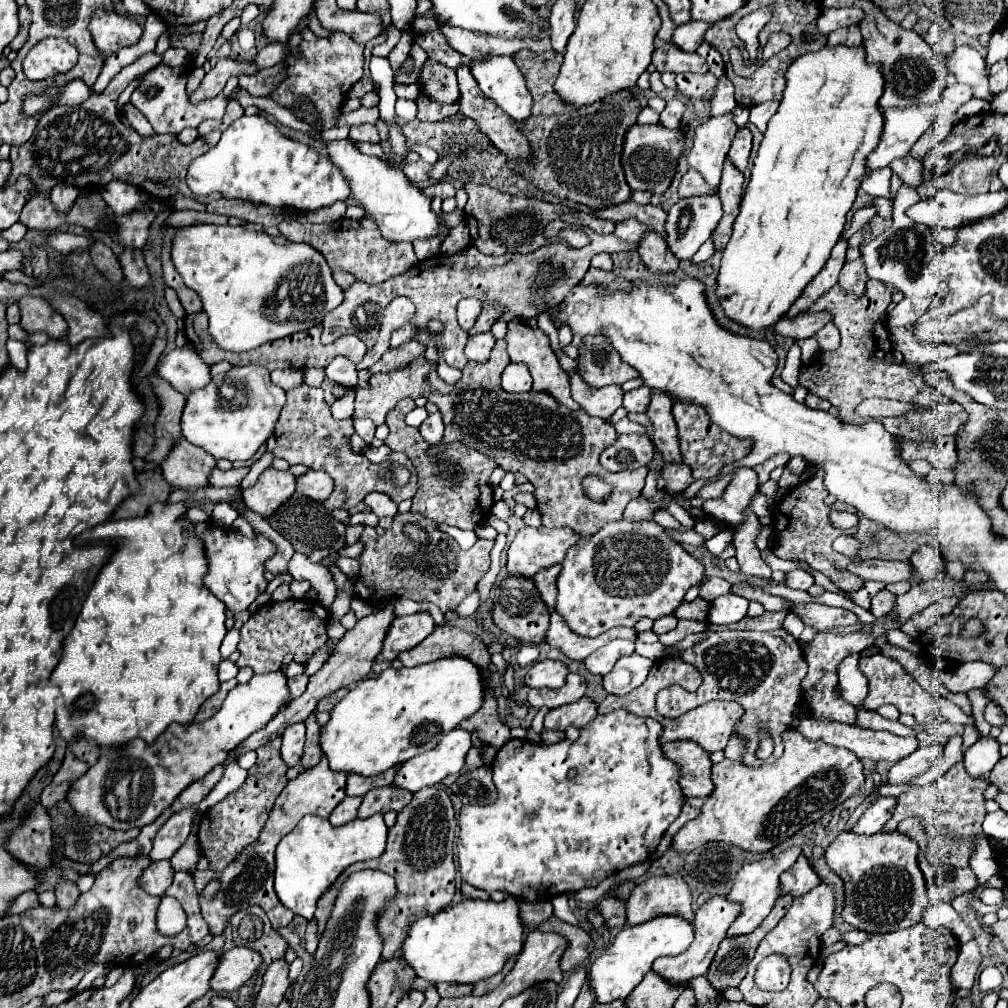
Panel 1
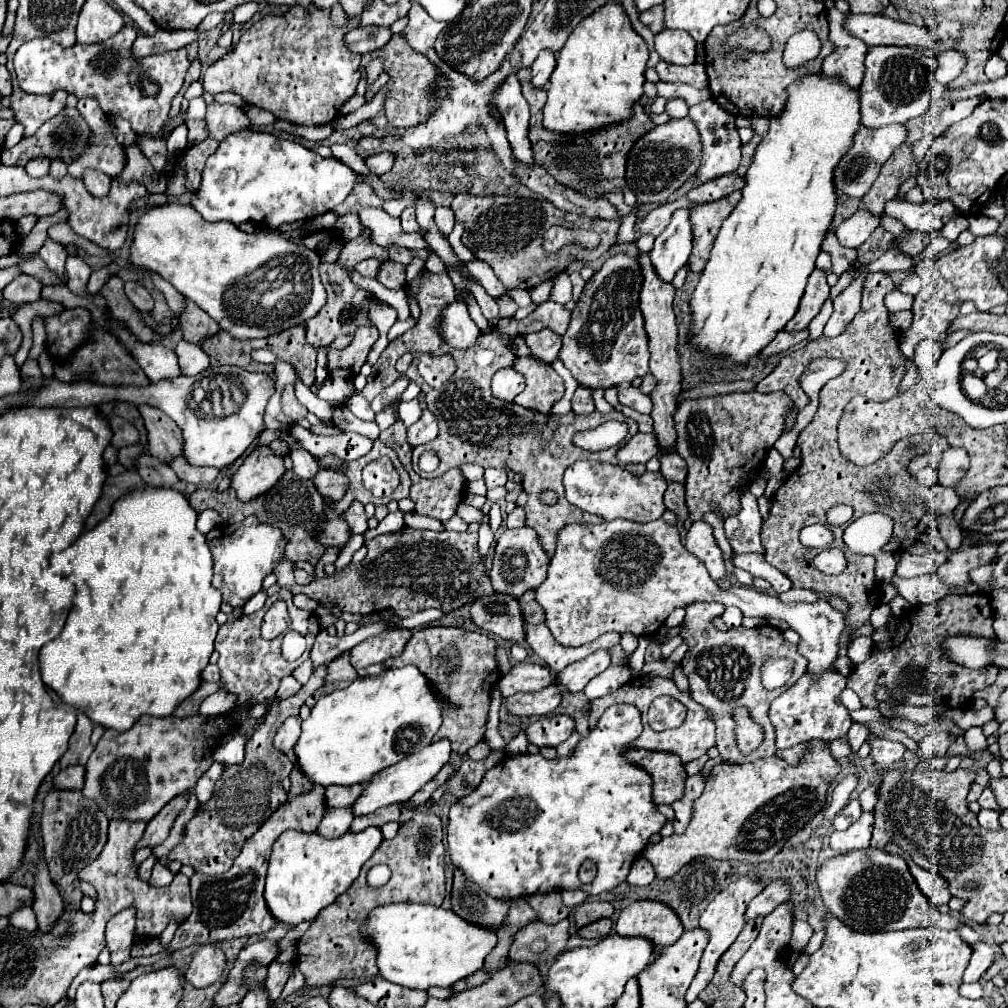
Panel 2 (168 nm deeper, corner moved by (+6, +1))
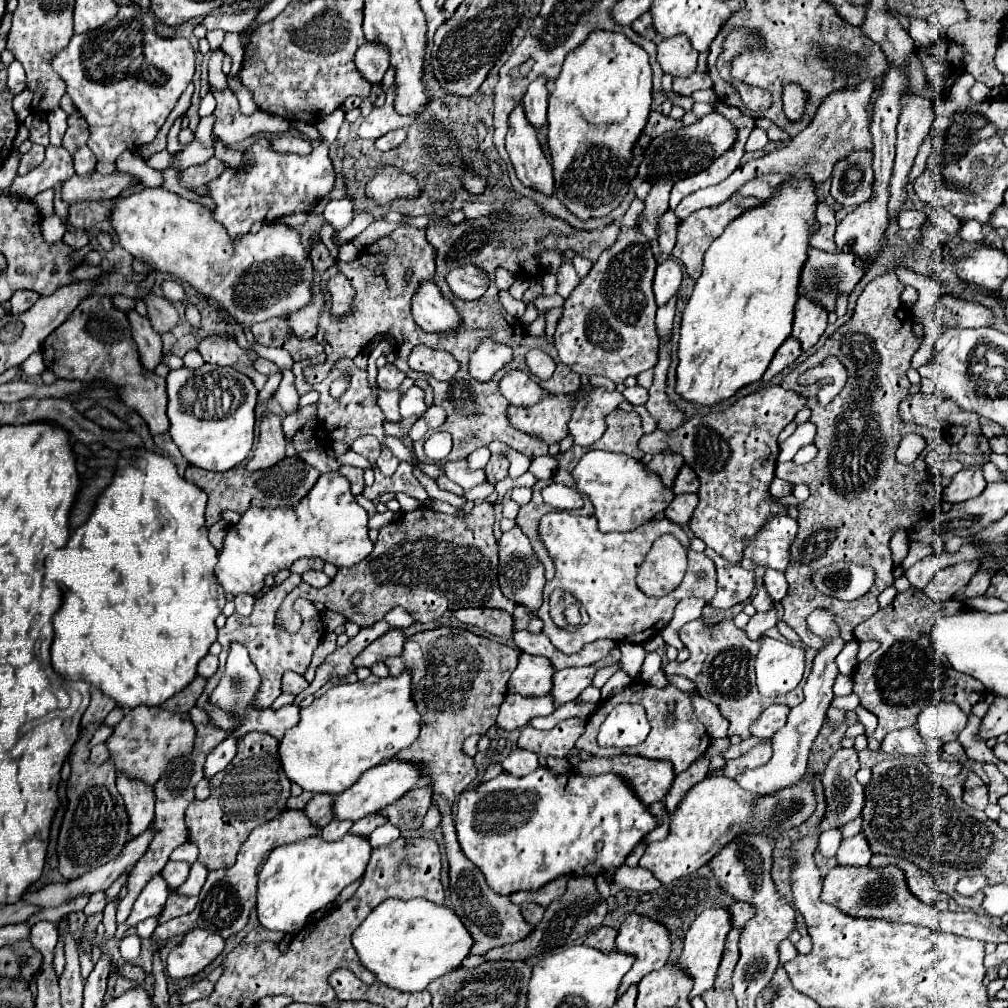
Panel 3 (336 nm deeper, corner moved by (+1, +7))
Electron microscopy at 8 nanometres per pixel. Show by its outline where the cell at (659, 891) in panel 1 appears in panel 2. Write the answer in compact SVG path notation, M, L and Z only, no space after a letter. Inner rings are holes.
M634 901L622 909L616 921L616 933L624 937L648 937L656 945L656 953L664 945L672 945L682 935L682 923L668 905L658 901Z

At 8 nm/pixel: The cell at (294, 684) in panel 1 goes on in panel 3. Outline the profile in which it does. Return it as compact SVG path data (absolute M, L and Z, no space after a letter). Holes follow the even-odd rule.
M285 673L283 675L283 693L293 693L299 695L303 689L307 689L307 681L305 677L301 677L299 673Z

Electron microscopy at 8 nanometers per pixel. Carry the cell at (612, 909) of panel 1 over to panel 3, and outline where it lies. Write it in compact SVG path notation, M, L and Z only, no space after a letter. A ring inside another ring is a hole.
M599 927L595 931L591 931L587 937L585 937L585 945L589 947L595 947L597 951L613 951L615 949L615 937L617 937L617 931L611 929L611 927Z

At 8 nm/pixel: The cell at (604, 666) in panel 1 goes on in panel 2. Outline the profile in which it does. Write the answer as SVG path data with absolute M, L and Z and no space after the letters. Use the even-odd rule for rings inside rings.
M598 649L598 653L592 653L590 657L584 657L574 665L568 665L564 671L558 673L558 679L570 691L582 691L592 677L596 677L610 665L610 659L612 657L608 649Z

